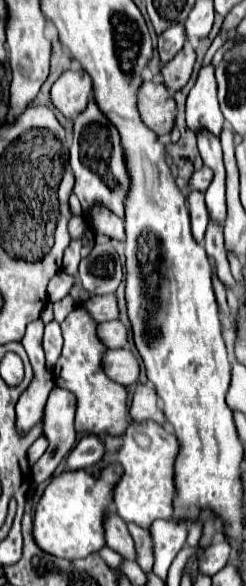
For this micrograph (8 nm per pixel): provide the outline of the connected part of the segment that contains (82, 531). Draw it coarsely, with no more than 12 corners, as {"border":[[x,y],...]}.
{"border":[[121,466],[51,478],[33,518],[35,544],[57,558],[105,546],[103,506]]}

